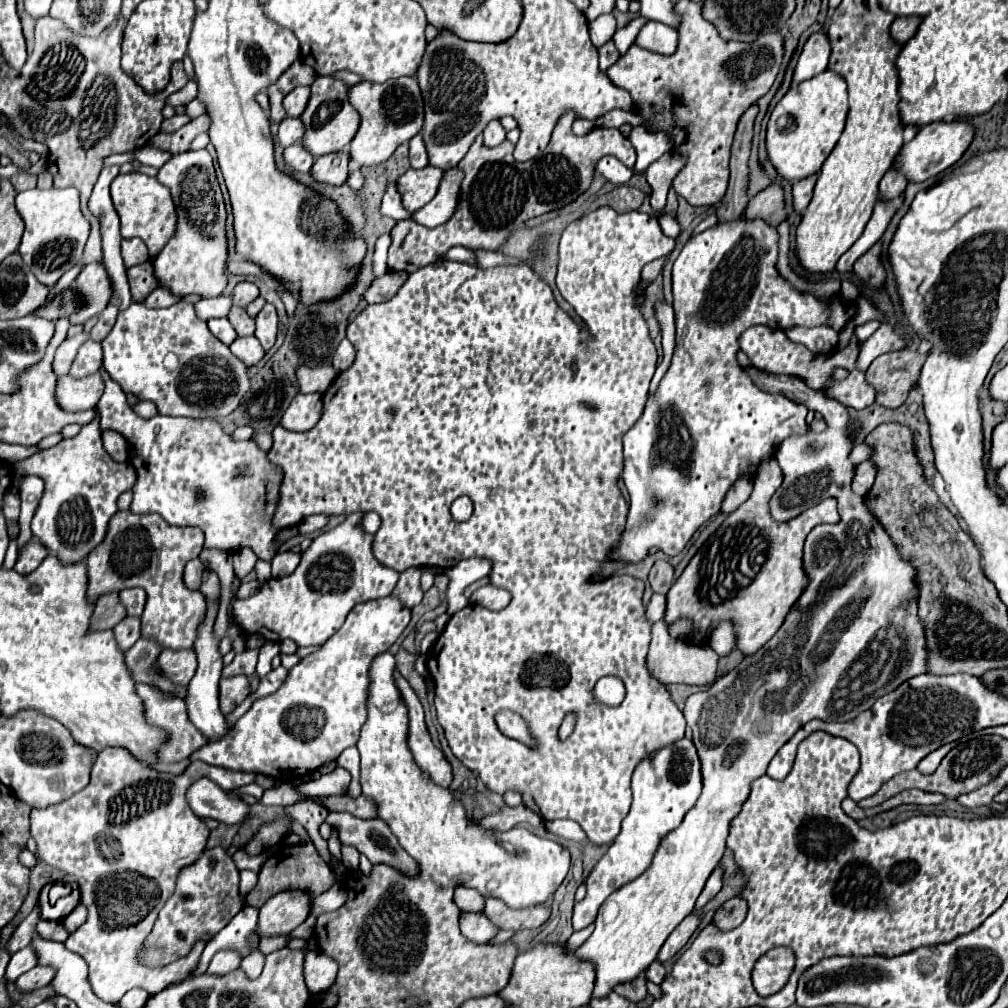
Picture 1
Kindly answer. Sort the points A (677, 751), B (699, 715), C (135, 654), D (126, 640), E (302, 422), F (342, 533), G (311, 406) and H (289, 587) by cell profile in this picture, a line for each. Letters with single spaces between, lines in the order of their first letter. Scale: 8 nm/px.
A
B
C
D
E G
F H

